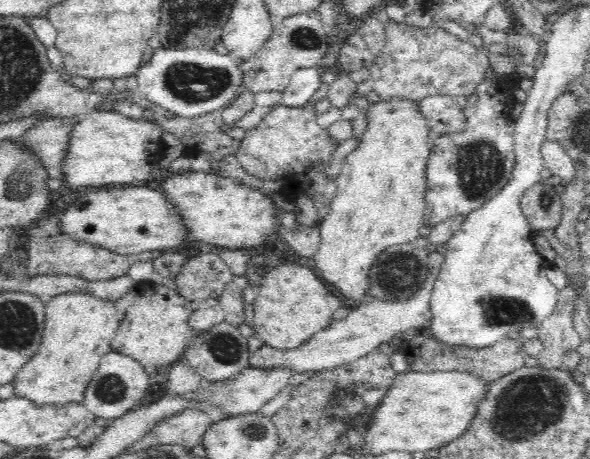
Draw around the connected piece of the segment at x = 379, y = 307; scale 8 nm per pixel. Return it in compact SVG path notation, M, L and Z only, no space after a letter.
M430 252L427 265L428 275L416 295L402 301L382 301L381 299L367 299L350 313L318 333L315 333L303 346L292 350L277 350L270 346L262 346L252 352L249 365L253 369L289 369L291 375L304 375L314 371L324 372L345 363L352 363L360 357L374 351L381 343L396 342L401 336L411 332L425 330L431 319L429 301L433 285L440 274L444 257L441 253Z

